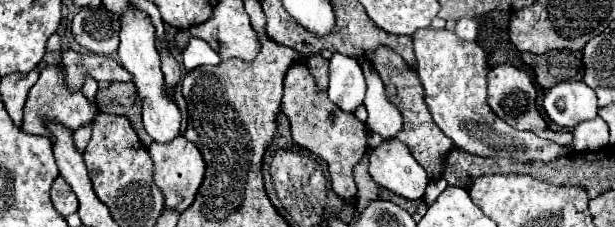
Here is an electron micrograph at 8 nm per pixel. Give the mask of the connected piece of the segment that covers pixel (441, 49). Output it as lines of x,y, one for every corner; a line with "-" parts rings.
432,28
414,32
412,40
426,106
438,128
454,142
454,146
476,156
510,158
514,162
554,162
572,152
568,146
508,126
490,110
486,104
486,54
476,42
464,42
454,32

